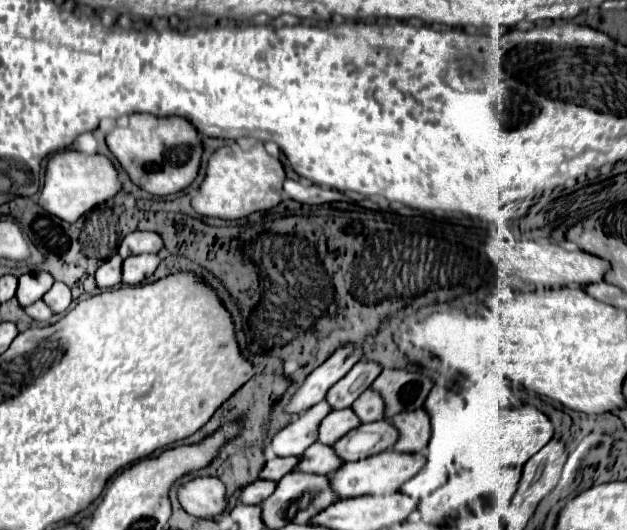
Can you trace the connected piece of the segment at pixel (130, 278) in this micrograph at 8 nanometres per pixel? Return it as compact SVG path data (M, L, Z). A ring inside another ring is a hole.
M160 252L126 258L124 268L122 268L122 284L128 284L128 286L142 284L146 278L150 278L154 274L154 270L158 268L160 262L162 262Z

